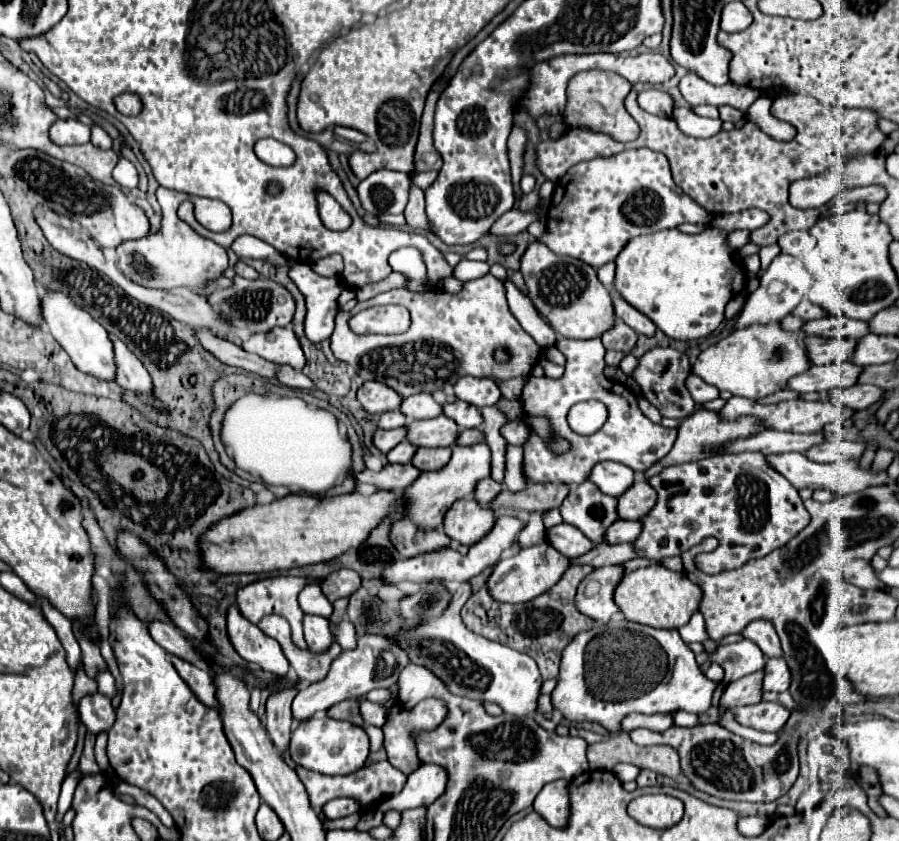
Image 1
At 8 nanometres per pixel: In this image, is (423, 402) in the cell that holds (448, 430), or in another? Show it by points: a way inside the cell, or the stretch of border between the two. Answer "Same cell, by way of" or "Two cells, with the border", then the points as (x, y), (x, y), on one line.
Two cells, with the border (408, 421), (435, 419), (436, 417), (438, 417), (438, 415), (443, 414)

